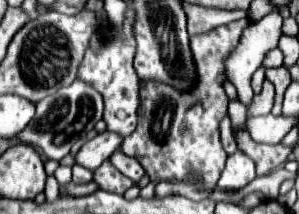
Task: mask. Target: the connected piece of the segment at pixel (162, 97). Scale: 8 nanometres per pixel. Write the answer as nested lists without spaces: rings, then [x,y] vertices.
[[[248,18],[236,20],[226,26],[218,26],[214,32],[192,36],[190,46],[198,68],[198,88],[190,94],[178,94],[172,86],[142,82],[140,90],[140,110],[136,130],[124,138],[122,152],[126,156],[138,158],[152,182],[184,182],[190,170],[202,172],[202,178],[208,186],[216,188],[218,176],[226,162],[226,152],[220,144],[218,124],[226,116],[228,96],[224,94],[222,82],[224,74],[224,56],[240,40],[240,32],[250,24]]]

